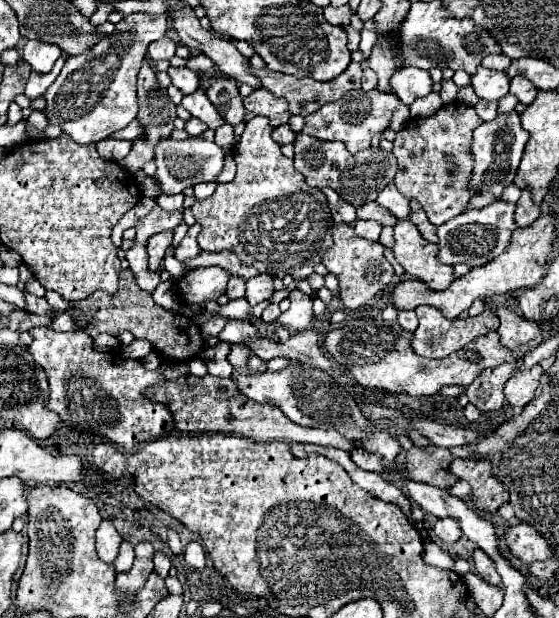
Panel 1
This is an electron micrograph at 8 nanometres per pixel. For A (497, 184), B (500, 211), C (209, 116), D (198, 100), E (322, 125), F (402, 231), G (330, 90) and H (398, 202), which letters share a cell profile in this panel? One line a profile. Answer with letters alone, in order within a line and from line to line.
A
B
C D
E
F
G
H

